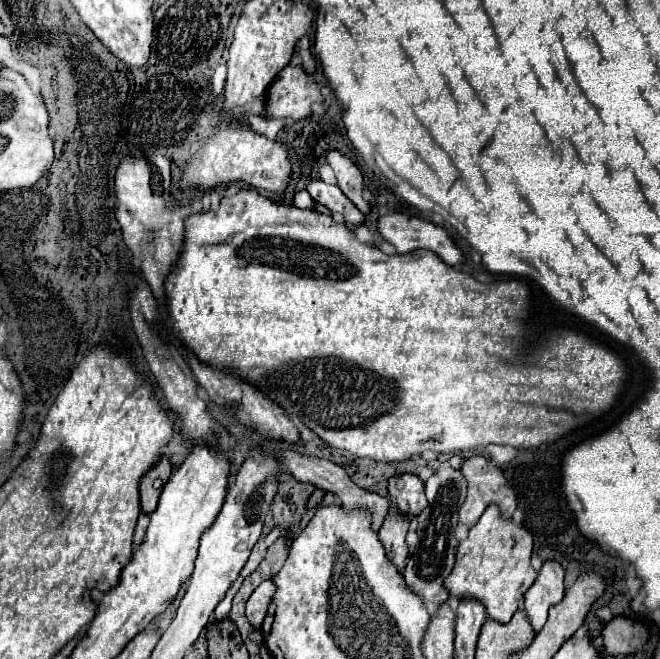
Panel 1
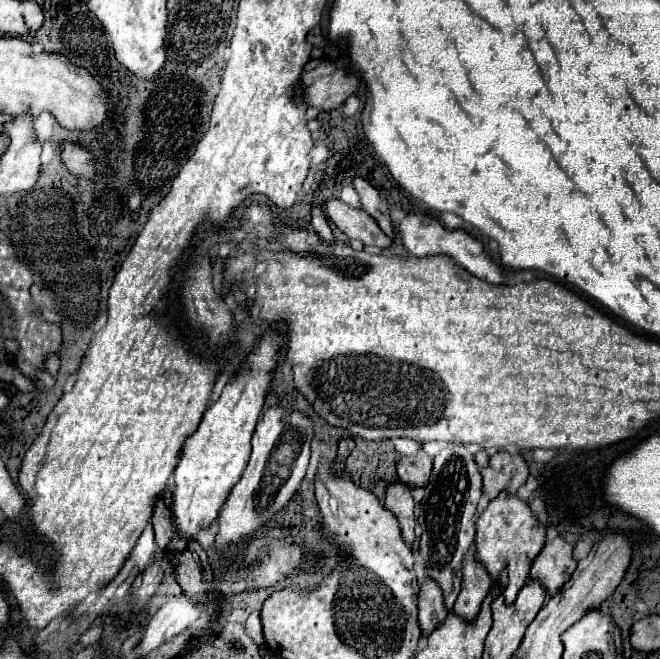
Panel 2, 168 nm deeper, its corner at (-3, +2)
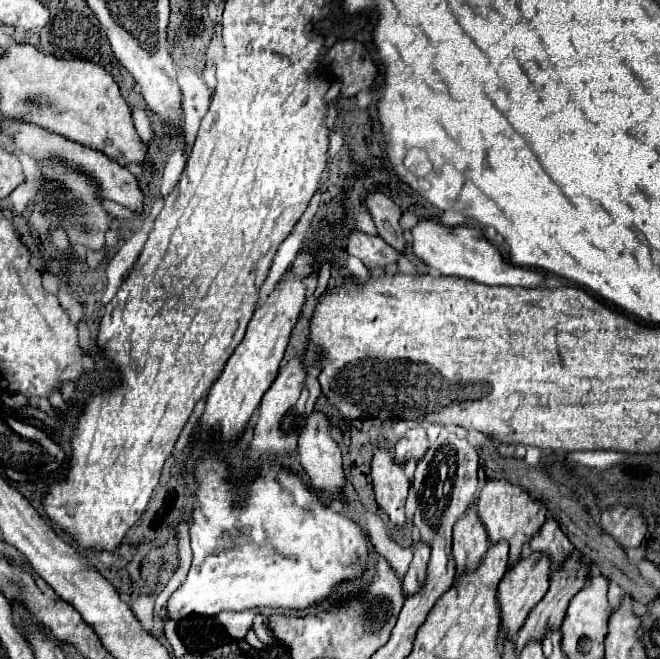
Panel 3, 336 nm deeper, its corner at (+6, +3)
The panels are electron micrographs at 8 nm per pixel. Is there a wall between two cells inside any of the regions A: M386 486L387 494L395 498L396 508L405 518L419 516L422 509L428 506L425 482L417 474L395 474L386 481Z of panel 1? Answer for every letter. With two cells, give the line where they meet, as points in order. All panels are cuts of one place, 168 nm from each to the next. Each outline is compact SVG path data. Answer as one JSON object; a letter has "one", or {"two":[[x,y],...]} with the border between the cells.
{"A":"one"}

